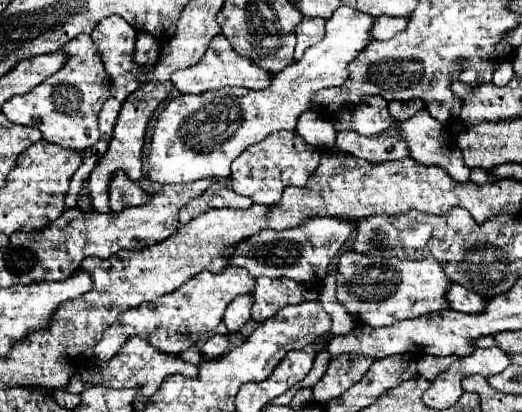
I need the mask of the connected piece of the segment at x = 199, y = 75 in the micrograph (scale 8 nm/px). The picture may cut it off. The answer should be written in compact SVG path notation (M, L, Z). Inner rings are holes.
M222 34L212 38L212 46L208 48L208 54L204 54L204 58L196 66L172 74L172 82L176 90L184 94L202 94L208 90L220 90L220 86L244 86L250 90L264 90L270 86L270 80L272 80L272 72L262 70L260 66L256 66L252 60L244 56L234 56L230 42Z

